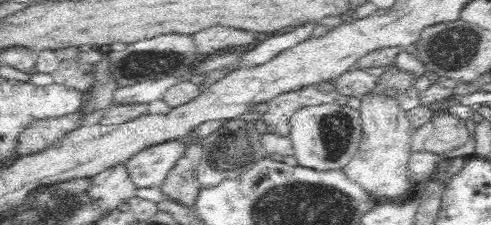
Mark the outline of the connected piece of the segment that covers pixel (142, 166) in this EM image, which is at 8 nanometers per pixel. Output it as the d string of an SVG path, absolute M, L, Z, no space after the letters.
M184 138L149 146L125 162L125 171L135 188L161 187L166 174L175 166L184 149Z

